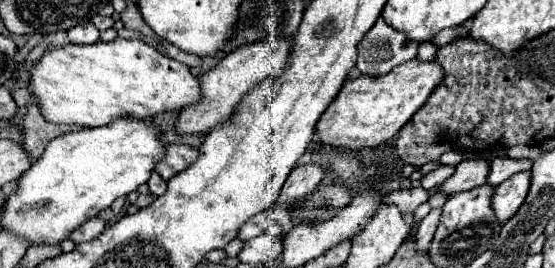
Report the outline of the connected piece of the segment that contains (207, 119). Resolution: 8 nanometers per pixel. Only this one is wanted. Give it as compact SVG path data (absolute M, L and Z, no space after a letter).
M268 39L264 43L252 43L252 45L238 47L236 51L222 57L218 65L214 65L210 71L206 71L200 77L202 99L196 105L190 105L180 113L176 121L176 131L182 135L192 135L192 133L206 135L210 129L224 123L232 115L232 111L238 107L242 97L250 89L254 89L254 85L258 85L264 77L278 75L286 69L288 59L290 59L290 45L292 41L286 41L286 39Z

